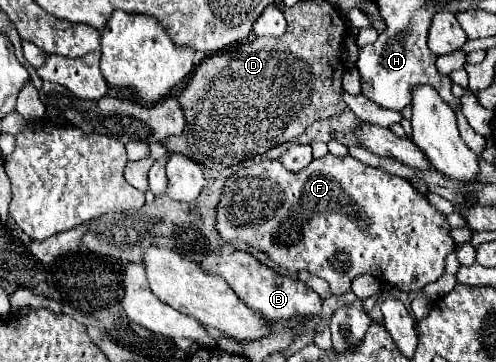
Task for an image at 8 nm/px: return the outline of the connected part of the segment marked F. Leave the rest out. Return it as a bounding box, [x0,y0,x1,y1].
[217,154,455,294]

